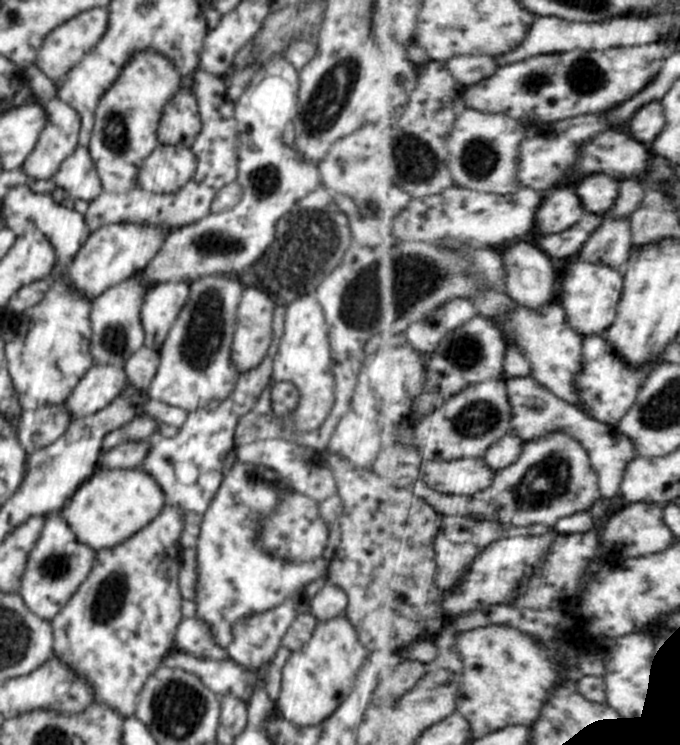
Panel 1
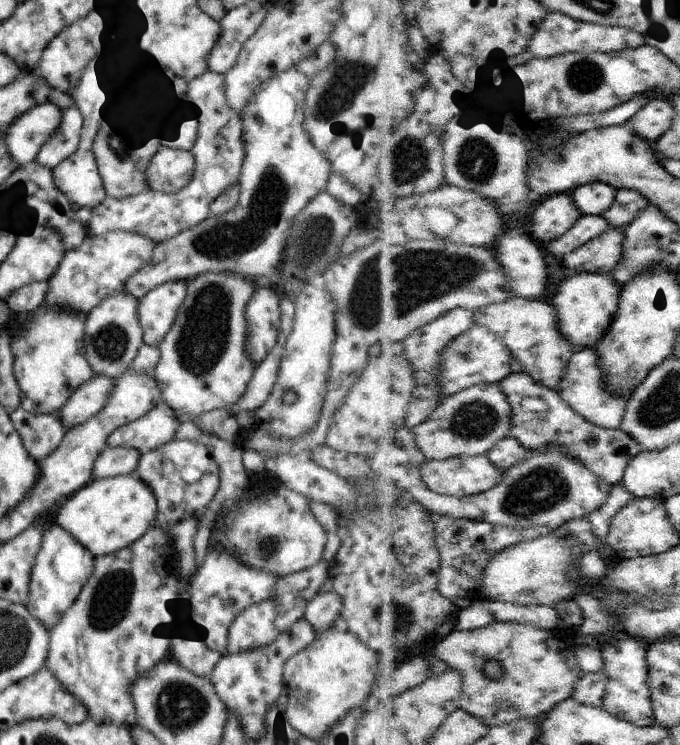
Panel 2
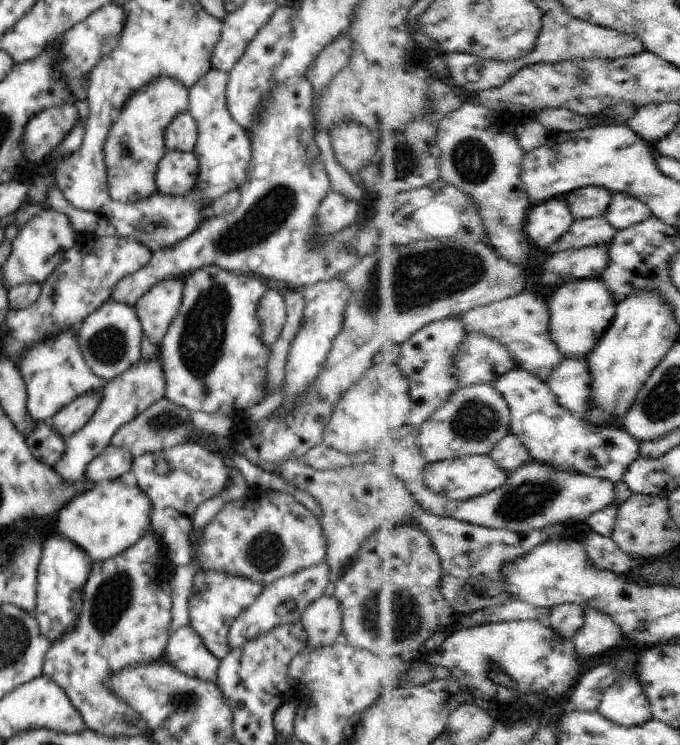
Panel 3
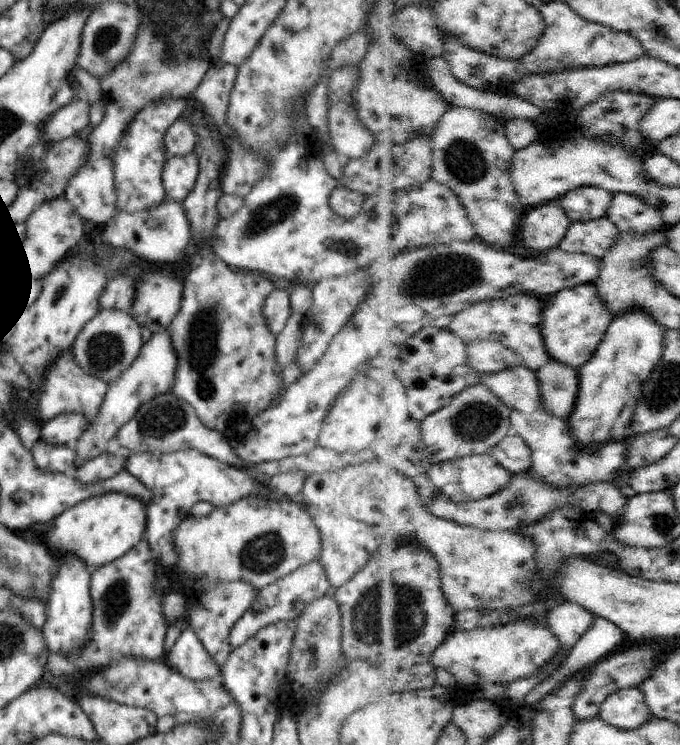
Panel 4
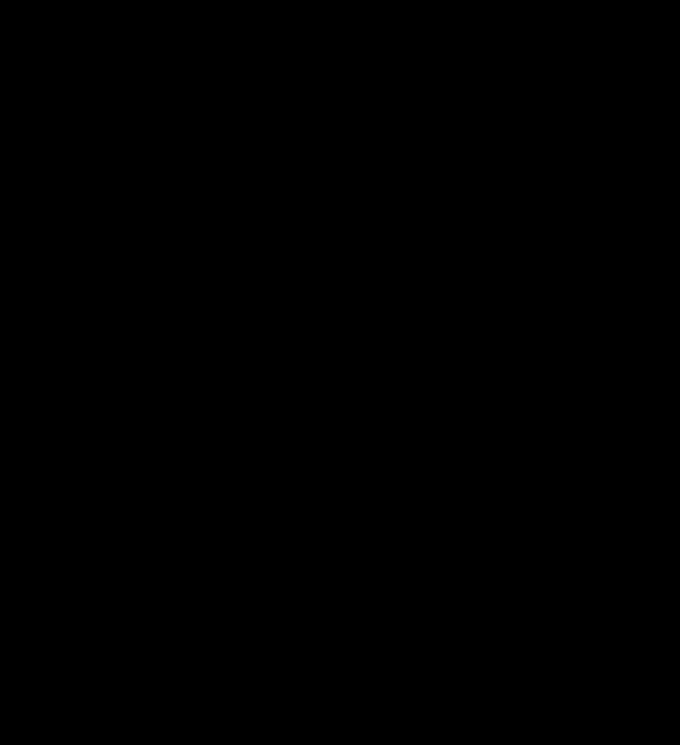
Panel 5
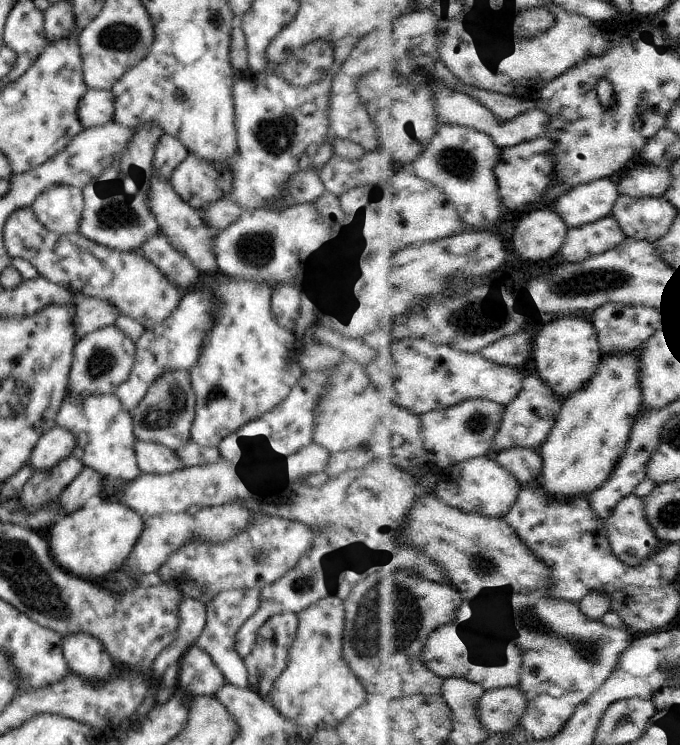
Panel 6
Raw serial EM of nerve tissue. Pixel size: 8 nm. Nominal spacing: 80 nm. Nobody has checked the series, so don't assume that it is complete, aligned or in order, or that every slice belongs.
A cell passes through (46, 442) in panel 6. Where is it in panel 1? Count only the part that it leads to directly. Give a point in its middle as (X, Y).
(103, 383)

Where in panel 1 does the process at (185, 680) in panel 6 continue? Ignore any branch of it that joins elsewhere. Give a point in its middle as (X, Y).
(194, 638)

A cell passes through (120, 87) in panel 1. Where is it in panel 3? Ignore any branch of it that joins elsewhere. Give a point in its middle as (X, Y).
(135, 144)

